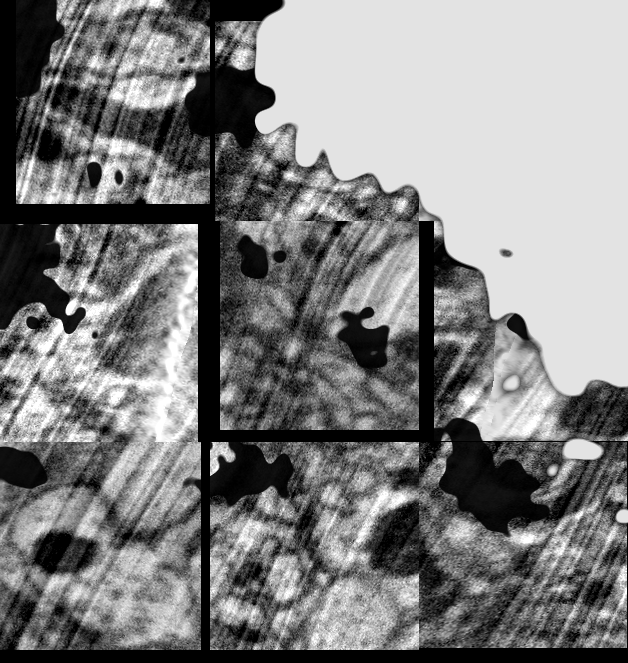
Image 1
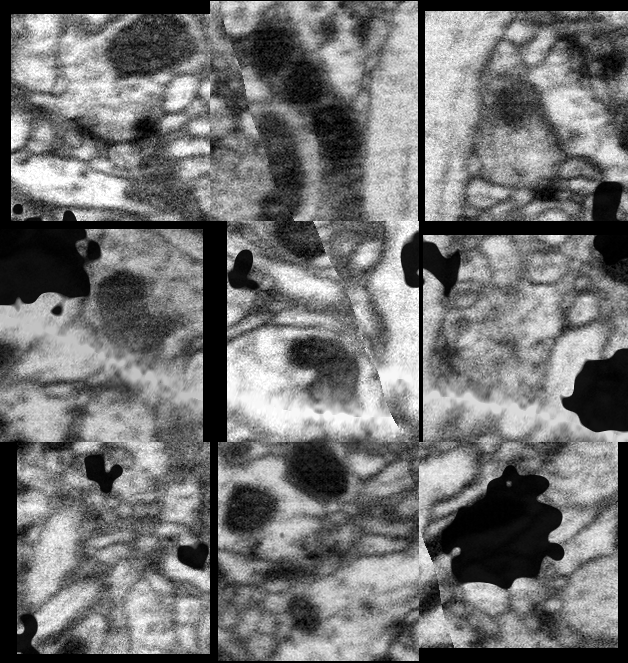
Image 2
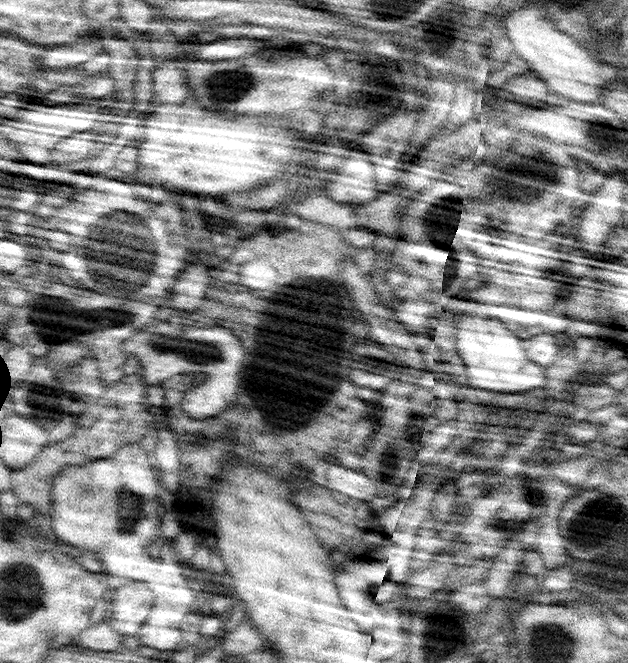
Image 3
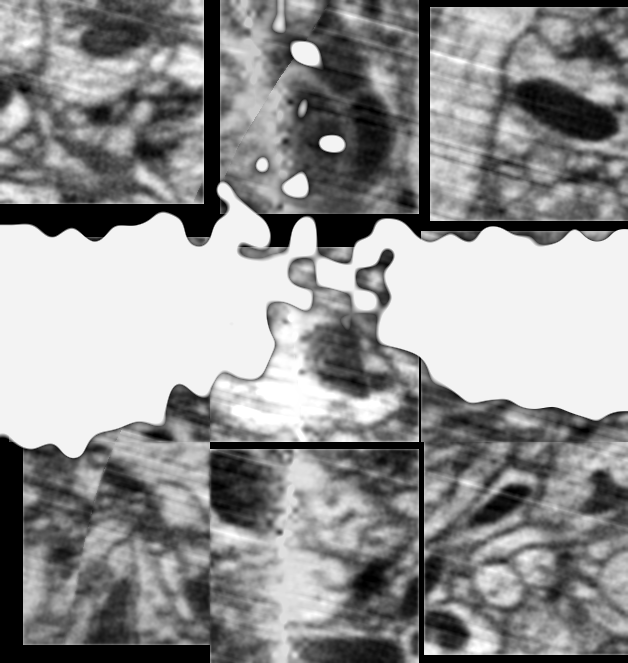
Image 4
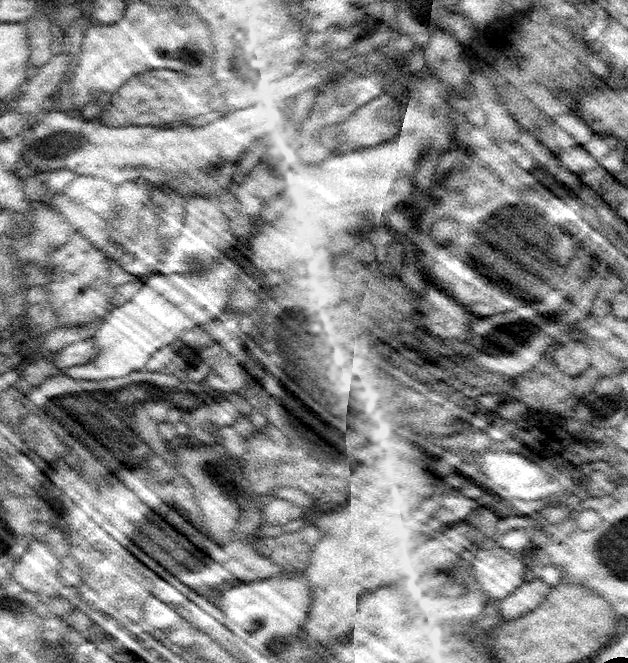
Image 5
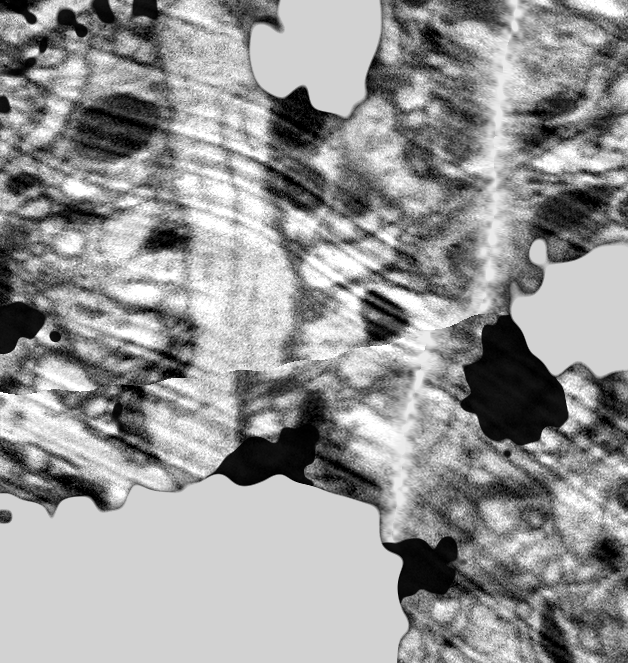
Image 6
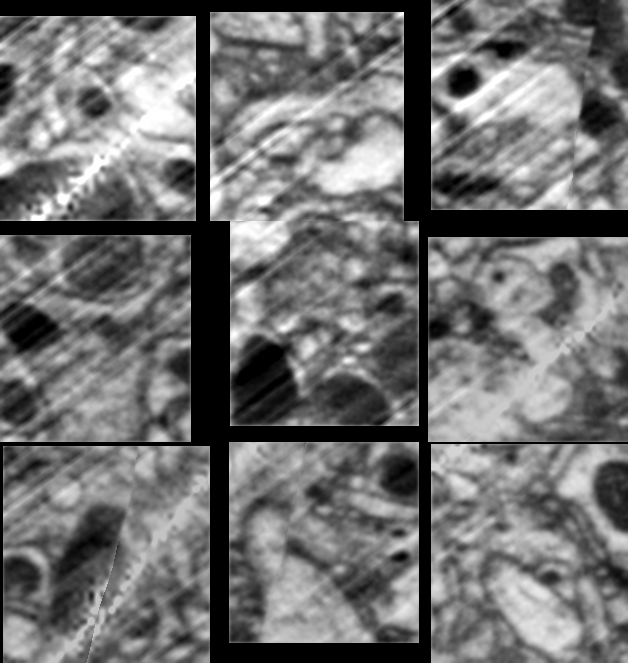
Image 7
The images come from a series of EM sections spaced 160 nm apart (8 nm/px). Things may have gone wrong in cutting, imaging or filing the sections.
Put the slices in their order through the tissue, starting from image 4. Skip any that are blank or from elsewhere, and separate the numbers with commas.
4, 2, 6, 1, 5, 3, 7

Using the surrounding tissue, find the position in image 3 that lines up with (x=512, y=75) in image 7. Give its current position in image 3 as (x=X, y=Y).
(x=289, y=76)

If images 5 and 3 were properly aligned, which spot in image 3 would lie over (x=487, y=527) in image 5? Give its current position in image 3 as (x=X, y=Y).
(x=149, y=552)

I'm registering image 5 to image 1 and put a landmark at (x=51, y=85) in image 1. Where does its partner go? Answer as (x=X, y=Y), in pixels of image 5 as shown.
(x=63, y=125)

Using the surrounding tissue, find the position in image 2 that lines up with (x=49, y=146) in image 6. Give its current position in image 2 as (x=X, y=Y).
(x=578, y=120)

